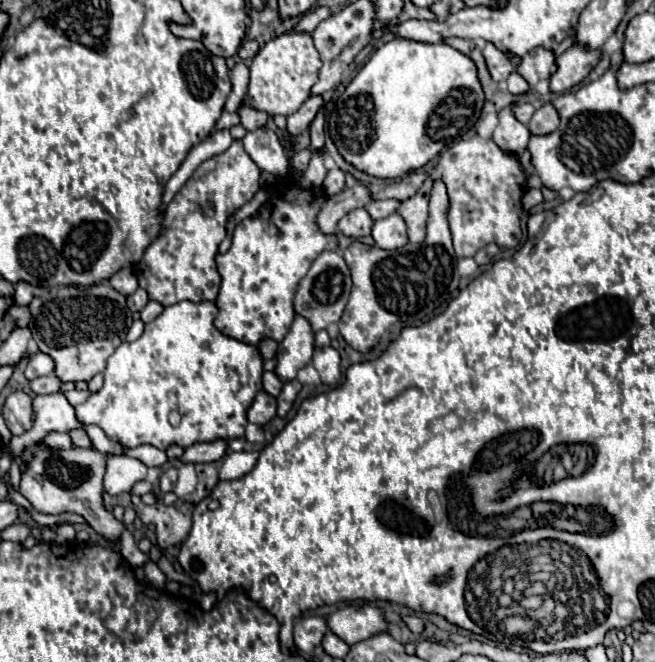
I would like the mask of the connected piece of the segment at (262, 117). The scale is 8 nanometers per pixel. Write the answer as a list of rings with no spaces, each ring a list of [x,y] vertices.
[[[246,104],[246,106],[240,108],[240,120],[242,120],[242,126],[250,132],[250,130],[256,130],[256,128],[266,126],[268,114],[258,112],[258,110],[254,110],[254,108],[250,108],[250,106]]]

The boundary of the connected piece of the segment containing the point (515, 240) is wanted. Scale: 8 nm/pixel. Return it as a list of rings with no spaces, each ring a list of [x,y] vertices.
[[[474,136],[472,140],[460,140],[450,146],[438,160],[432,174],[426,178],[422,188],[414,198],[408,198],[400,204],[398,214],[408,226],[410,242],[422,242],[426,236],[428,222],[428,200],[432,184],[442,180],[448,188],[448,224],[454,240],[454,250],[458,258],[474,256],[480,248],[490,242],[496,242],[500,248],[516,248],[522,242],[520,230],[520,212],[522,212],[522,194],[524,194],[524,172],[514,154],[502,152],[492,138]]]

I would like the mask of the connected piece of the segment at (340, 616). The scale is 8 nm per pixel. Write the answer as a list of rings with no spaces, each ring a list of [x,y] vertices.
[[[346,606],[326,616],[328,630],[334,632],[340,640],[344,640],[348,646],[366,640],[378,632],[388,630],[388,624],[384,622],[384,616],[374,606]]]

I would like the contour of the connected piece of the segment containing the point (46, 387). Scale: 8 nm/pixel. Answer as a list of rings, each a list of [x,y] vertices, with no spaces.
[[[54,374],[40,376],[30,384],[34,394],[54,394],[54,392],[60,392],[60,386],[62,386],[62,382]]]

